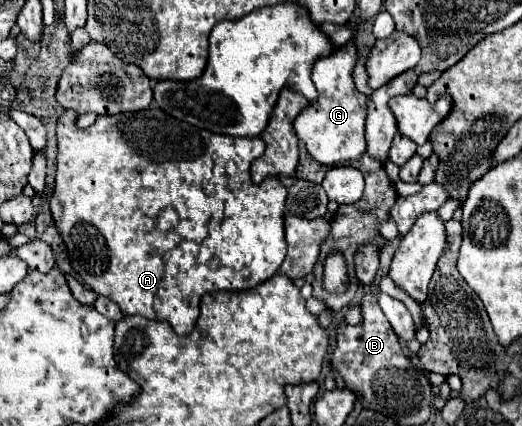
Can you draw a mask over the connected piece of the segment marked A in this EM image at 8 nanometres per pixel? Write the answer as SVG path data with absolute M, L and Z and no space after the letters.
M152 106L140 112L126 112L118 116L98 116L96 122L84 130L74 126L74 112L66 110L58 120L58 172L56 186L50 200L50 212L54 222L68 246L68 256L72 268L82 276L82 282L90 286L96 294L114 300L124 314L140 314L148 320L166 320L176 334L190 334L198 320L200 298L216 290L244 290L252 288L279 271L282 260L286 258L286 238L284 238L284 204L286 190L278 178L266 178L262 184L250 180L250 164L264 154L264 140L256 138L232 138L224 134L212 134L180 122L160 108Z

